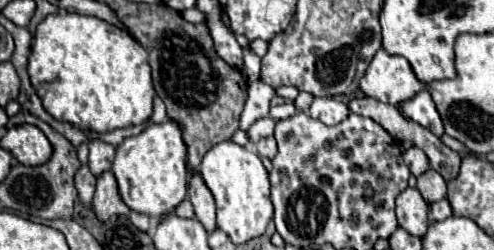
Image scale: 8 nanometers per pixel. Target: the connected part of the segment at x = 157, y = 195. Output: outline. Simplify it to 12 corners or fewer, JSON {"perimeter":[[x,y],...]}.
{"perimeter":[[174,121],[116,147],[128,209],[164,217],[186,197],[186,145]]}

